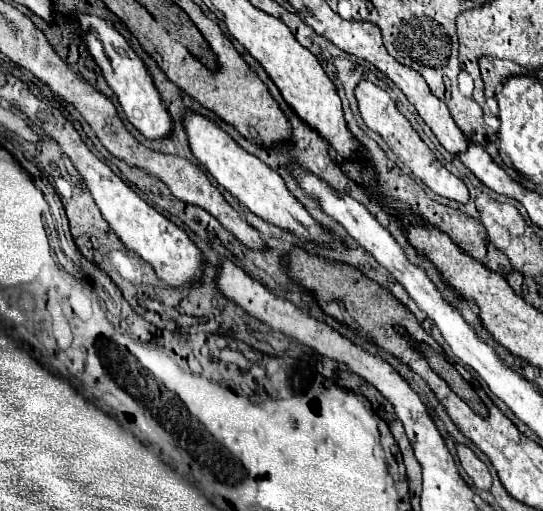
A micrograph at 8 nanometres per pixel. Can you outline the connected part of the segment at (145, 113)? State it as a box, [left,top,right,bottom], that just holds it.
[79,16,173,140]

